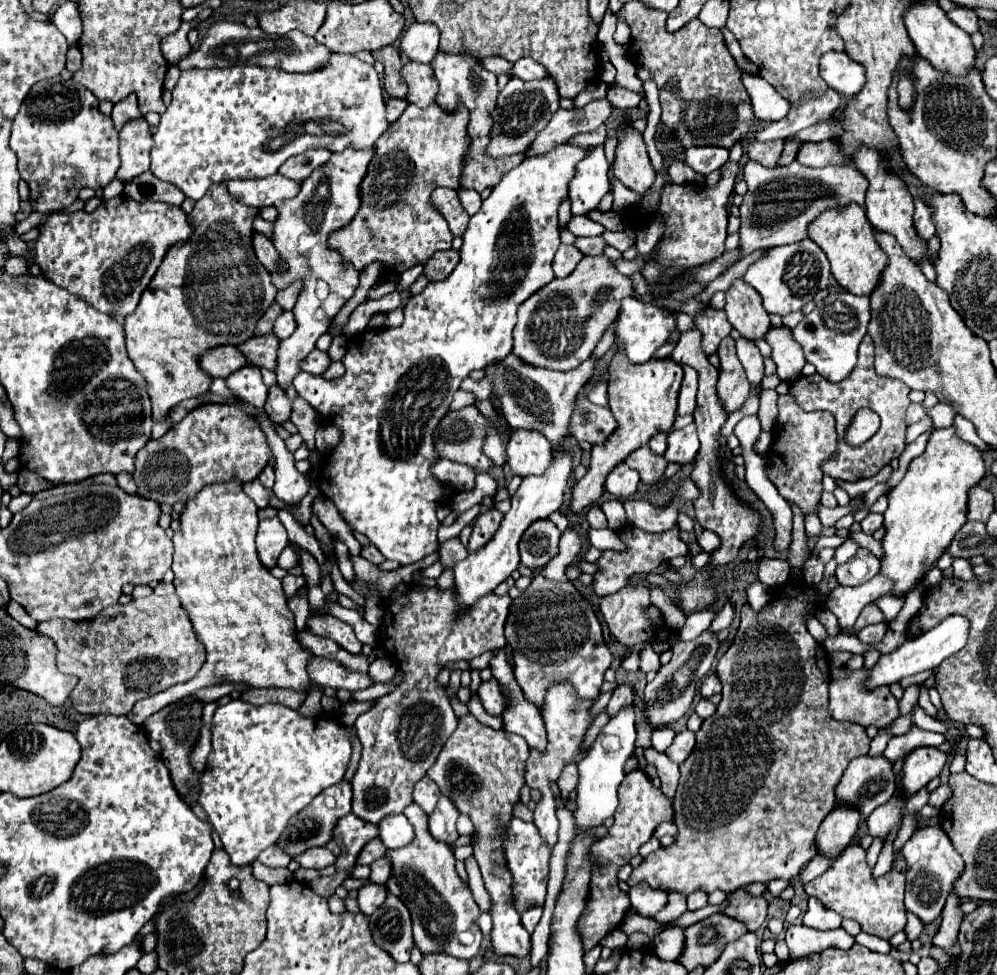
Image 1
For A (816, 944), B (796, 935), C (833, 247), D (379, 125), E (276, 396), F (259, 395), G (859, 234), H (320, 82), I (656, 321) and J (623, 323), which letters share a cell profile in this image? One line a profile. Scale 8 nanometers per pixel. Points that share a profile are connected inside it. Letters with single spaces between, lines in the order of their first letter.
A B
C G
D H
E
F
I J

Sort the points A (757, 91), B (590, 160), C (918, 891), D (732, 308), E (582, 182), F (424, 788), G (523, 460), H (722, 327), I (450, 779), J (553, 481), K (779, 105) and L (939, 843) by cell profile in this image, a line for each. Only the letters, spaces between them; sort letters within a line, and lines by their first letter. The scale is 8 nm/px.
A K
B E
C L
D
F
G
H
I
J

